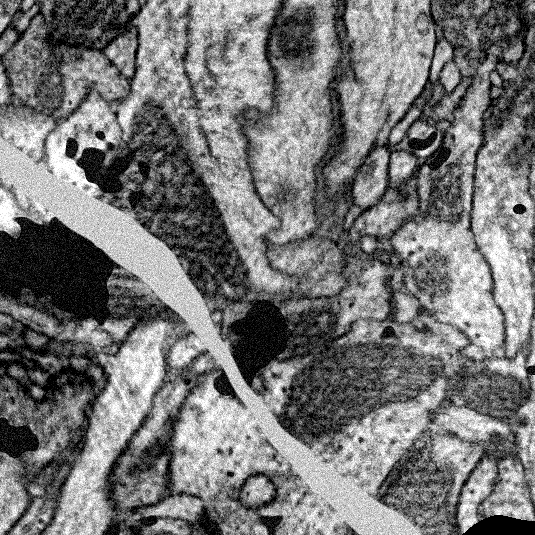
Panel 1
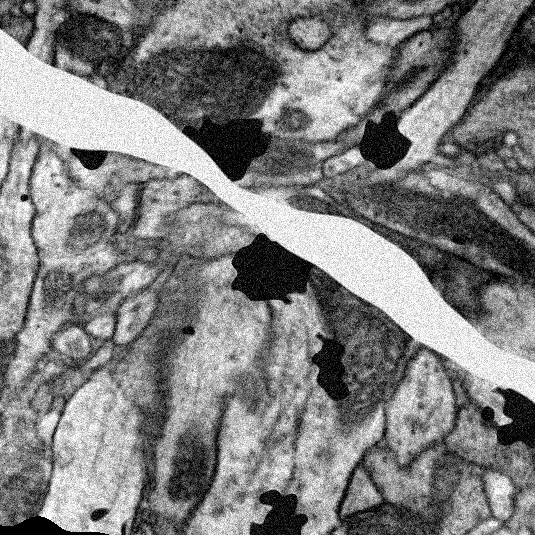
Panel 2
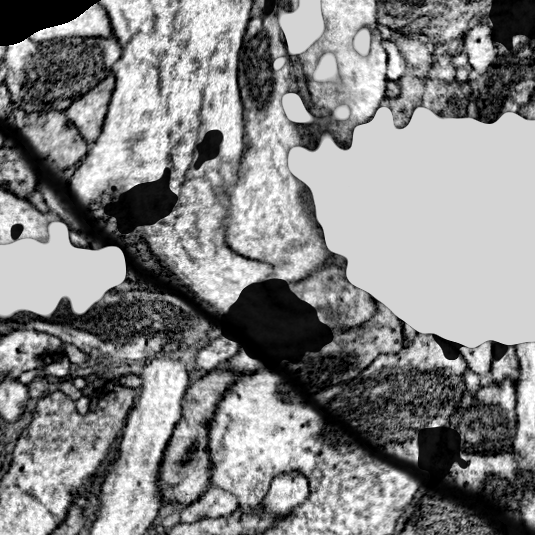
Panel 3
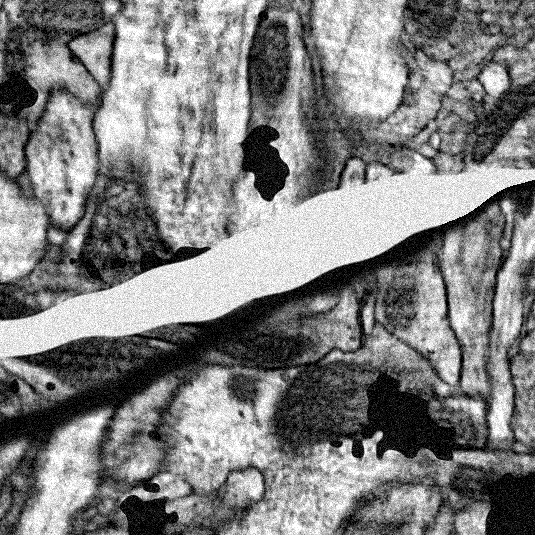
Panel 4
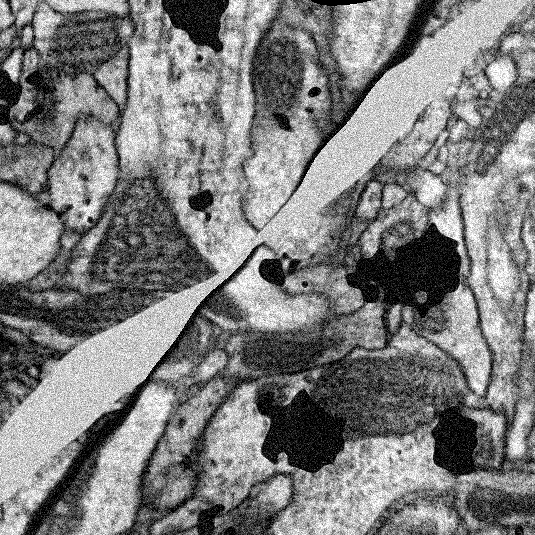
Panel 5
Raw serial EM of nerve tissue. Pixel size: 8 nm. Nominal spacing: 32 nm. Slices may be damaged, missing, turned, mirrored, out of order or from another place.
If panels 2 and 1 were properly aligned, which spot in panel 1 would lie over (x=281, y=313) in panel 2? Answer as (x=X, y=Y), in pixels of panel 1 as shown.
(x=248, y=189)

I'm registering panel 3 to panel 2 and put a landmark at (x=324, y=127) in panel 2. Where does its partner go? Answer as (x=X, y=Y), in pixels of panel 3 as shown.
(x=250, y=389)

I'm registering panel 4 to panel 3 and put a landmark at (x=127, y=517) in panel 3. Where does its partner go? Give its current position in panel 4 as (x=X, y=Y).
(x=57, y=497)

